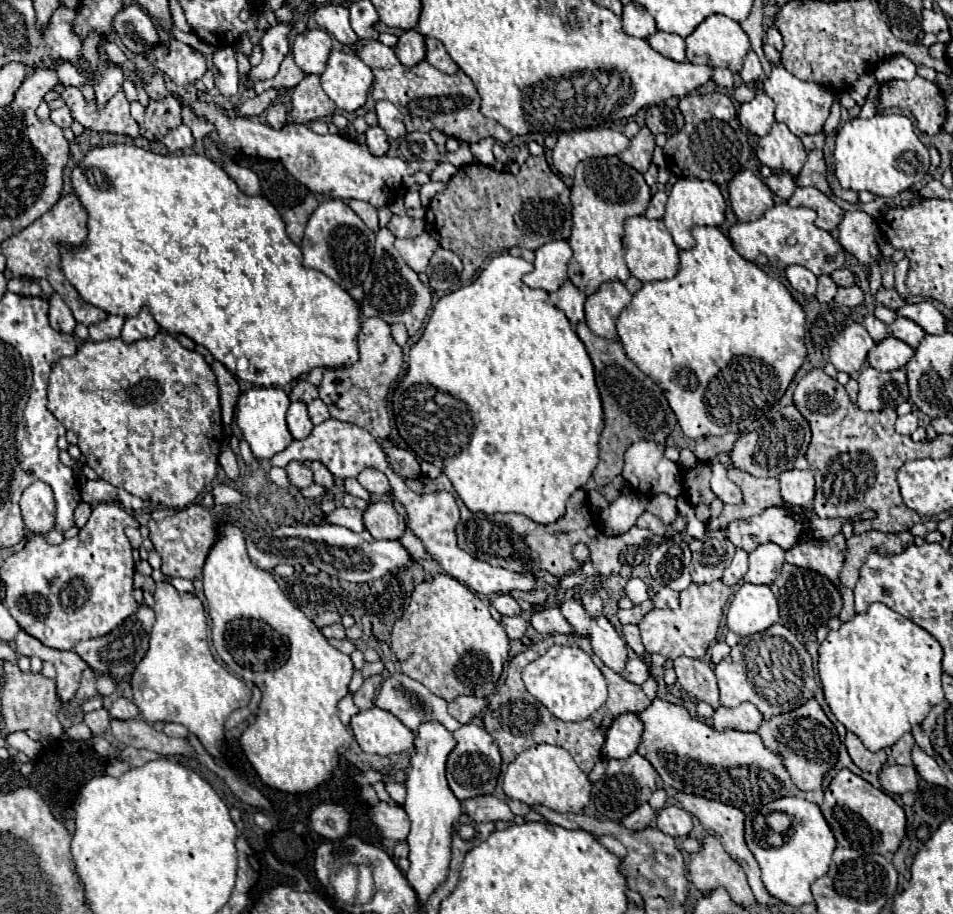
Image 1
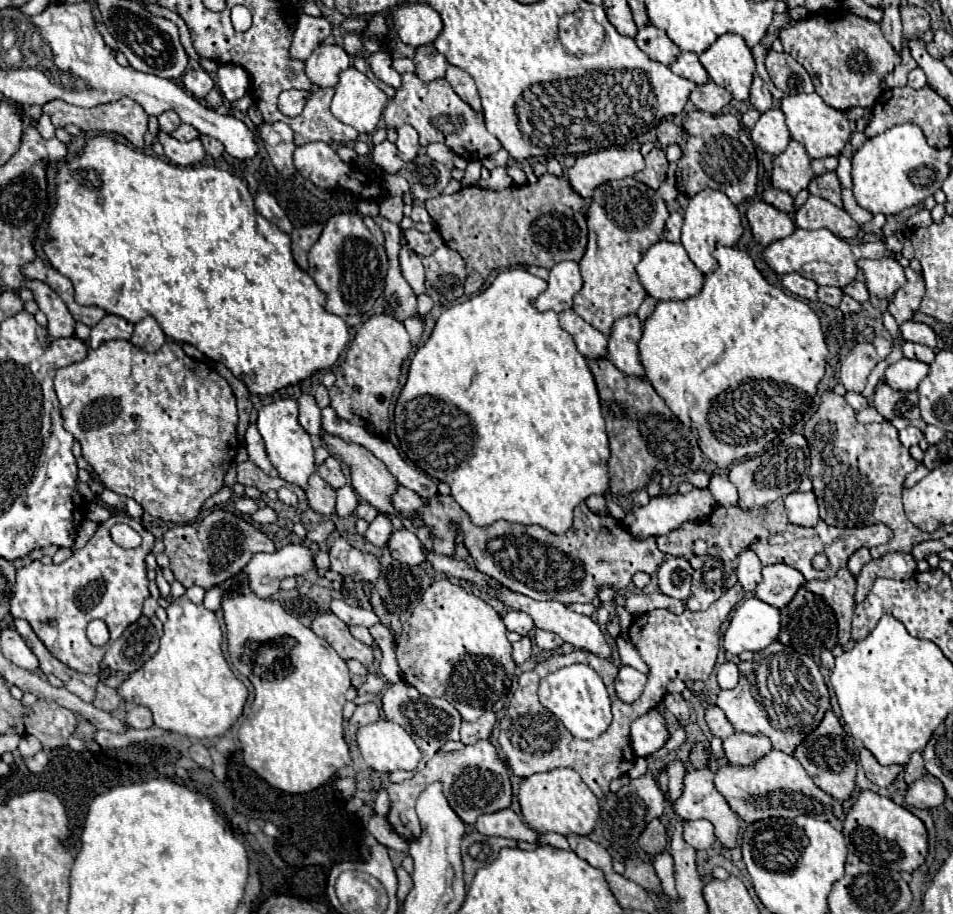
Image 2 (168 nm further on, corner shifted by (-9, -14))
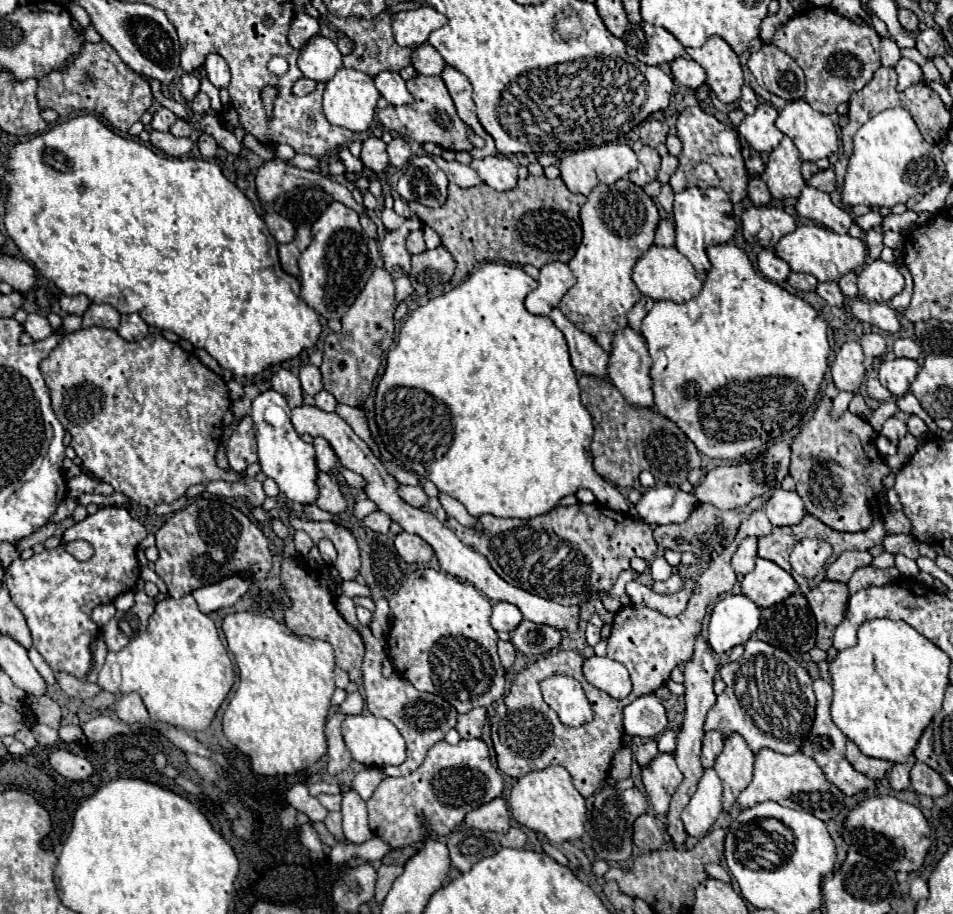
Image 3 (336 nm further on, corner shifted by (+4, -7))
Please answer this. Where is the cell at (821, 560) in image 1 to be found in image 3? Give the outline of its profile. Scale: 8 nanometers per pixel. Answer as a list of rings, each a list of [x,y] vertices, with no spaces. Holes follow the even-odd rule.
[[[822,581],[806,595],[806,599],[816,617],[816,647],[828,651],[832,645],[834,629],[846,615],[850,599],[848,587],[836,581]]]

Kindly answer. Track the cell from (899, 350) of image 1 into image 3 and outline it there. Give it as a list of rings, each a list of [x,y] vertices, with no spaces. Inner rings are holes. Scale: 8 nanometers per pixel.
[[[892,359],[892,361],[882,361],[880,365],[880,383],[894,395],[902,397],[908,393],[910,383],[918,375],[920,365],[914,359]]]

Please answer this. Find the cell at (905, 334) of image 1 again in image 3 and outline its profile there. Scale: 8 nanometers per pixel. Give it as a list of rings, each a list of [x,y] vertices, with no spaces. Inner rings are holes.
[[[898,337],[894,341],[894,355],[896,357],[908,357],[908,359],[918,359],[920,357],[920,345],[914,341],[914,339],[904,339],[904,337]]]

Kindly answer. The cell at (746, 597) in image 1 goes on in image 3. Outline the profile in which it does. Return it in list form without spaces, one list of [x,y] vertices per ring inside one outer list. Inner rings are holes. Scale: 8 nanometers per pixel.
[[[726,595],[720,599],[710,617],[708,643],[716,653],[726,653],[742,645],[758,629],[760,609],[744,595]]]

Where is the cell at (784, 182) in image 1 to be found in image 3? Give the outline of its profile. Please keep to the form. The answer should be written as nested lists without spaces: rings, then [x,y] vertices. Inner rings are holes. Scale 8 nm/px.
[[[752,177],[748,181],[748,197],[752,199],[754,205],[768,205],[772,201],[770,191],[768,191],[766,183],[760,177]]]

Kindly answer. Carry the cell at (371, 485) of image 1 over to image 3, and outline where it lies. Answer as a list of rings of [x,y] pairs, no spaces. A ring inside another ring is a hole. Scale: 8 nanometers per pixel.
[[[400,485],[398,487],[398,495],[410,503],[412,507],[426,507],[428,503],[428,495],[424,493],[422,487],[410,487],[410,485]]]

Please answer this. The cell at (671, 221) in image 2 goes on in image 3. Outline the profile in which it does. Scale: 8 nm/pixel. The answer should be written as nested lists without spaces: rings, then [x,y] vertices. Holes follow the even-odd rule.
[[[670,217],[660,221],[658,231],[656,231],[656,245],[660,245],[660,247],[672,247],[674,245],[674,221]]]

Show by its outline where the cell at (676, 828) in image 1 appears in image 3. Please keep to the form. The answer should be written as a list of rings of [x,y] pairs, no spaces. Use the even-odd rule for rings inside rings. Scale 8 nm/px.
[[[706,769],[698,781],[698,789],[682,813],[686,833],[702,837],[722,813],[722,785],[714,769]]]

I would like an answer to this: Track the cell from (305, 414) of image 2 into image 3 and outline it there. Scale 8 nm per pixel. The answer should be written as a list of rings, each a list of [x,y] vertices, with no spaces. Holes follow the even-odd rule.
[[[278,369],[272,373],[270,381],[272,381],[272,389],[286,397],[290,409],[302,405],[302,387],[300,387],[300,379],[294,373],[290,373],[288,369]]]

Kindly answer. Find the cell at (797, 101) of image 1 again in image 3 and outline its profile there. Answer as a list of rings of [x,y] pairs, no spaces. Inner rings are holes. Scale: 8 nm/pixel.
[[[790,101],[786,103],[786,107],[780,111],[776,127],[792,139],[792,143],[796,145],[796,149],[800,151],[800,159],[802,161],[818,161],[822,157],[830,157],[838,151],[838,131],[836,125],[832,123],[832,119],[824,113],[814,111],[806,101]]]

